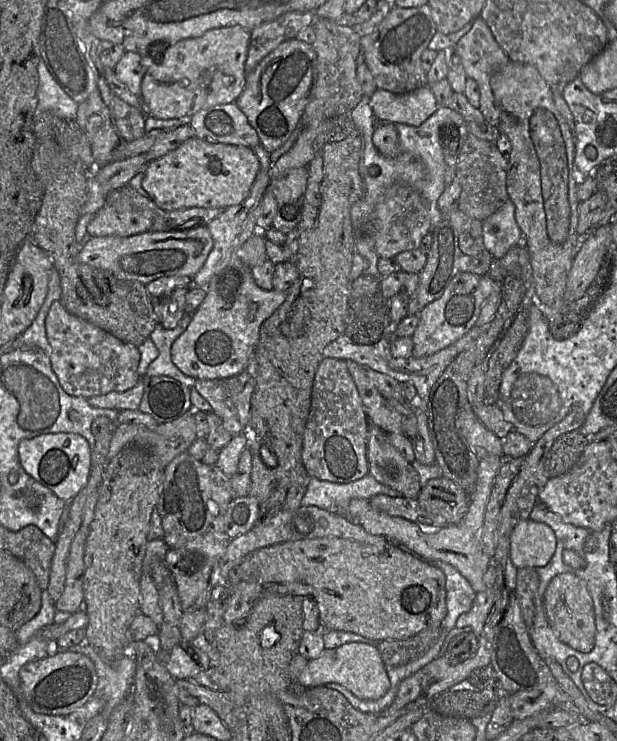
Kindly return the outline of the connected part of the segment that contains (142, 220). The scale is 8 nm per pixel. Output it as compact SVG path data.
M129 184L111 192L103 207L87 226L92 237L128 237L152 231L153 213L135 207L129 198Z

